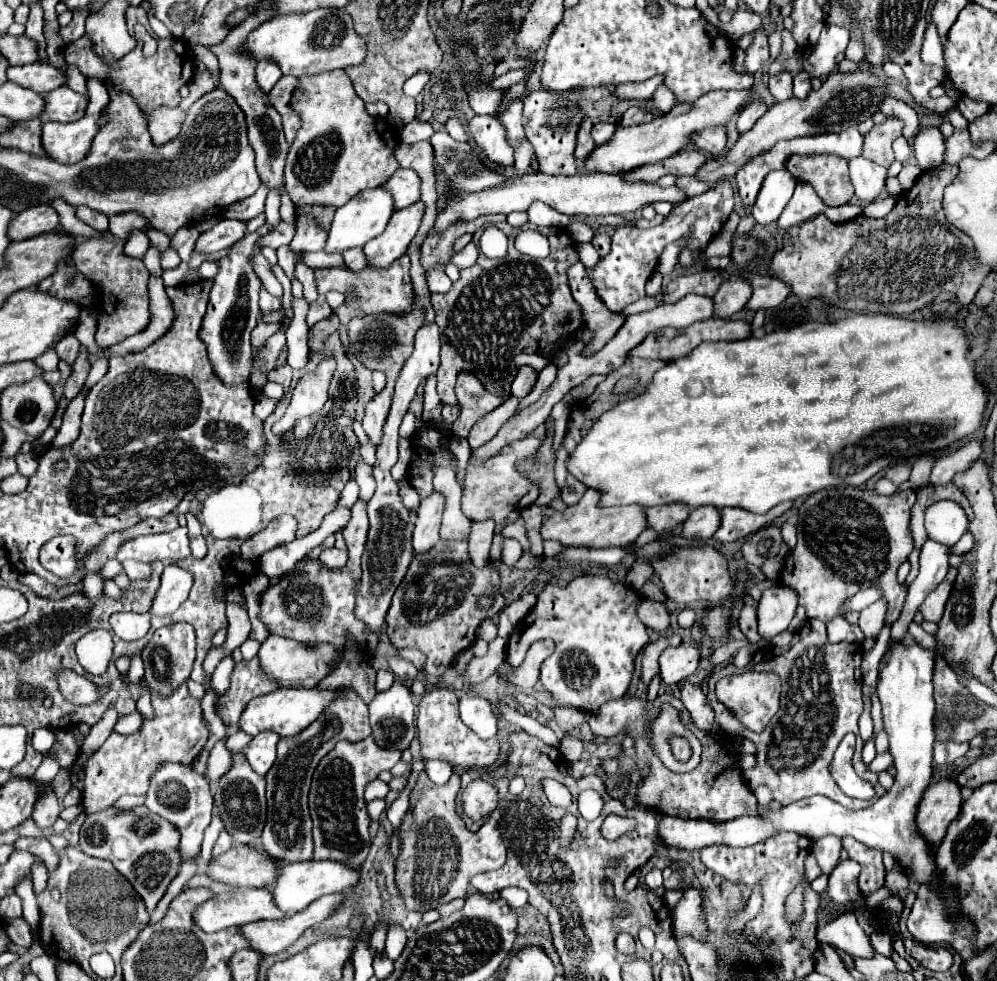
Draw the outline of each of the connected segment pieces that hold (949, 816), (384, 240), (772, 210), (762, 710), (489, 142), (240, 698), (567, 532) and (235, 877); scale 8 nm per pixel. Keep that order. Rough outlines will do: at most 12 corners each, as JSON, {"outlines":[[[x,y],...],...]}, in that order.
{"outlines":[[[955,779],[929,785],[917,811],[919,833],[937,847],[961,811]],[[423,201],[395,211],[363,247],[369,265],[405,255],[425,213]],[[767,173],[751,215],[759,225],[775,223],[793,195],[793,177]],[[745,671],[715,685],[717,699],[761,733],[779,711],[775,673]],[[475,115],[467,129],[475,147],[503,167],[513,165],[503,125]],[[259,657],[233,669],[231,687],[217,713],[233,731],[253,697],[279,689]],[[587,489],[553,513],[543,539],[571,547],[621,547],[647,527],[645,507],[601,507]],[[233,845],[209,875],[233,887],[271,889],[275,861],[257,845]]]}

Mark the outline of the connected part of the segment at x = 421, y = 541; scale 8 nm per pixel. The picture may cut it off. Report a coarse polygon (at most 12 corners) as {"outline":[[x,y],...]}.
{"outline":[[433,491],[421,501],[415,553],[439,541],[445,495]]}

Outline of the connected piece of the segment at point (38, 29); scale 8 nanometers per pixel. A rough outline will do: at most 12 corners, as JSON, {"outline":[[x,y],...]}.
{"outline":[[33,3],[25,35],[39,43],[45,61],[43,7]]}

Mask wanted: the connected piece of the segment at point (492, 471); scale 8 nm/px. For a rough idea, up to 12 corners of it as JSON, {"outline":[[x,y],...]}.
{"outline":[[539,425],[523,441],[467,469],[463,513],[495,519],[525,509],[539,487],[515,469],[535,459],[547,437]]}

